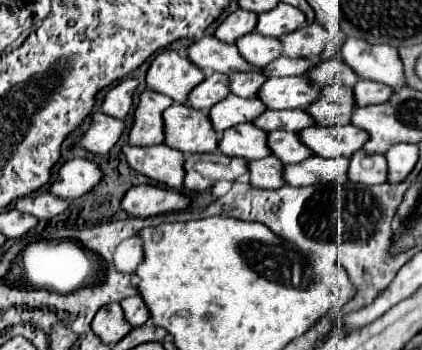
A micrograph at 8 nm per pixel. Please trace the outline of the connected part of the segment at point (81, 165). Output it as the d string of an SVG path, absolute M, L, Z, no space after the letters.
M75 157L65 161L57 171L57 181L49 187L49 191L61 199L73 201L87 191L91 191L101 179L101 171L93 161L83 157Z

